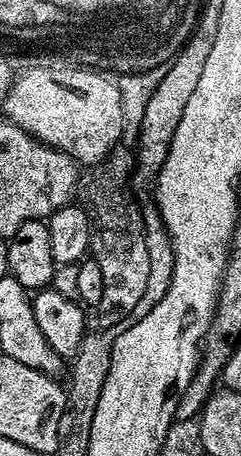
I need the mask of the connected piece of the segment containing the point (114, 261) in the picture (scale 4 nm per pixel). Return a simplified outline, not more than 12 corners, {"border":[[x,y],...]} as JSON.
{"border":[[124,144],[92,167],[83,209],[103,271],[102,330],[147,292],[145,215]]}

